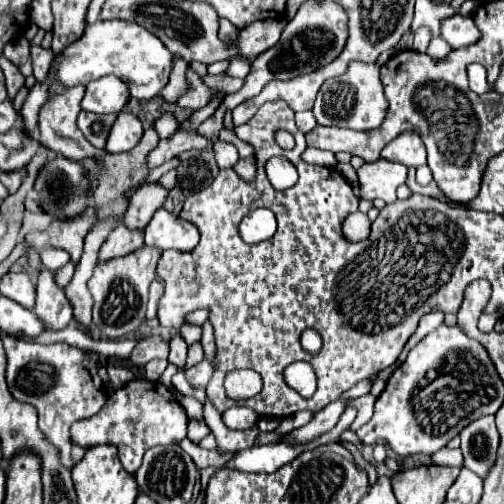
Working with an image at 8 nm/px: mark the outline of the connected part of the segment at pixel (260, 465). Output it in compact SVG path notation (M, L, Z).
M357 408L345 410L345 414L339 420L339 424L335 426L335 430L329 430L327 434L321 434L315 440L305 442L305 444L293 446L293 442L289 442L289 444L281 442L281 444L273 444L273 446L251 446L247 450L239 450L235 454L235 458L225 466L237 468L243 472L275 472L281 466L285 466L287 462L293 462L301 452L313 450L313 448L329 444L329 442L337 442L339 434L349 428L349 424L355 420L355 416L357 416Z

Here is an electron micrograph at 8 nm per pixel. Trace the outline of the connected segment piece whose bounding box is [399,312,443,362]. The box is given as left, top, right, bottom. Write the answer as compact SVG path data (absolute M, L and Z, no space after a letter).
M441 312L423 314L423 318L419 320L419 326L417 326L417 330L415 330L415 334L413 334L413 336L409 338L409 342L405 344L405 348L403 348L401 356L399 356L399 362L403 362L403 360L407 358L407 354L409 354L409 350L411 350L423 336L427 336L429 332L433 332L441 322L443 322L443 314L441 314Z

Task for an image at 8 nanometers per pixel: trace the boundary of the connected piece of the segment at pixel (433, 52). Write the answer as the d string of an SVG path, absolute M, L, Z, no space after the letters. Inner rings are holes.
M433 38L431 44L429 44L429 48L427 48L427 54L431 58L437 58L437 60L445 58L449 52L451 52L451 46L443 38Z

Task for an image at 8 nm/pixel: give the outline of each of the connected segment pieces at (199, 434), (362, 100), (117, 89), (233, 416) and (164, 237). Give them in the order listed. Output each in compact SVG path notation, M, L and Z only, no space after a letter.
M191 420L191 422L189 422L189 434L187 434L187 438L189 438L193 444L199 444L199 440L205 438L207 434L209 434L207 424L197 422L197 420Z
M353 62L343 76L325 80L313 106L313 116L317 124L341 126L351 130L373 130L381 126L387 114L387 98L383 94L379 68L381 68L379 64Z
M105 76L99 80L89 82L85 88L85 96L81 100L81 108L85 112L95 114L109 114L109 112L121 112L123 106L129 102L129 86L121 82L119 78Z
M229 408L223 414L223 422L229 430L249 430L257 424L259 414L249 408Z
M161 208L147 226L145 242L147 246L157 246L161 250L173 248L179 252L189 252L199 242L199 230L191 222Z

